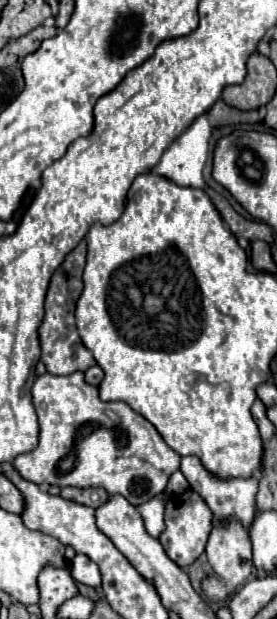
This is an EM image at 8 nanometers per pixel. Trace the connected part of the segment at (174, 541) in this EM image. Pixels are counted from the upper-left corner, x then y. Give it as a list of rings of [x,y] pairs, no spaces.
[[[186,490],[180,496],[176,496],[174,500],[166,502],[166,510],[164,510],[164,522],[166,522],[166,530],[162,532],[162,546],[164,552],[176,562],[176,564],[192,564],[206,546],[208,534],[212,530],[212,512],[208,508],[208,504],[202,500],[202,496],[198,496],[198,492],[194,490]]]

